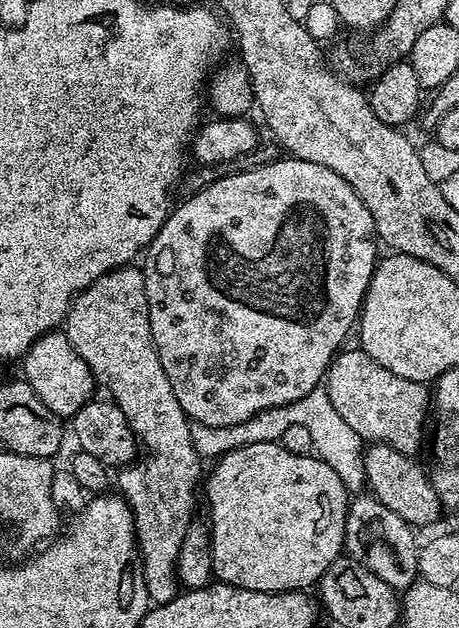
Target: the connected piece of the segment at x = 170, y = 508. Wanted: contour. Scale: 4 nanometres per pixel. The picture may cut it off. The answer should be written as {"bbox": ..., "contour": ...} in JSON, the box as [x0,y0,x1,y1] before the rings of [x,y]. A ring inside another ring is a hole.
{"bbox":[63,265,203,604],"contour":[[[136,265],[120,266],[117,270],[99,276],[74,297],[69,305],[69,315],[63,323],[63,333],[67,340],[83,356],[87,368],[91,368],[93,381],[98,387],[109,390],[108,397],[127,416],[129,426],[137,435],[140,445],[150,450],[149,459],[142,466],[130,464],[120,471],[116,489],[128,506],[133,509],[133,523],[137,529],[137,549],[141,552],[141,567],[147,584],[149,601],[153,604],[170,602],[179,593],[177,561],[183,548],[183,536],[187,536],[189,523],[194,521],[193,497],[199,494],[199,479],[202,477],[203,459],[196,452],[192,442],[192,425],[186,418],[163,364],[159,364],[159,352],[151,336],[151,320],[147,308],[145,291],[145,271]]]}

